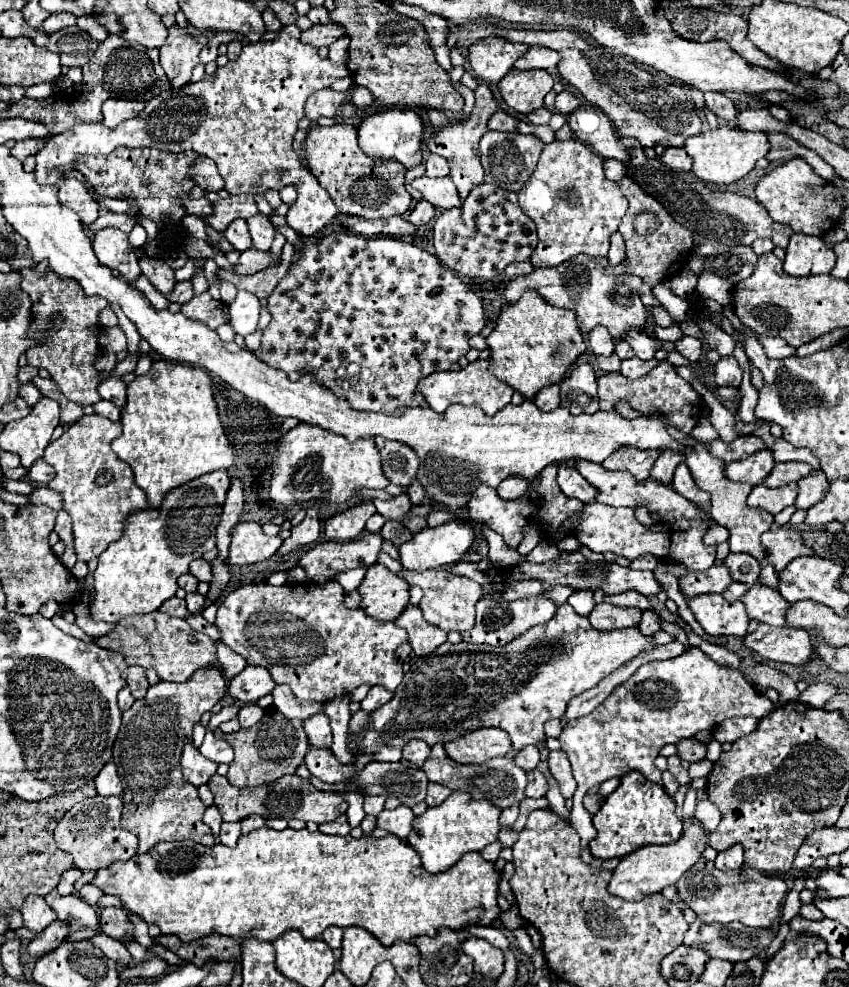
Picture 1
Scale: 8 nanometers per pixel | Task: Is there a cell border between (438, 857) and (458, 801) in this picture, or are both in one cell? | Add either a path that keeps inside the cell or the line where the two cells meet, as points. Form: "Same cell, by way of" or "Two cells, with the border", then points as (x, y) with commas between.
Same cell, by way of (439, 816)

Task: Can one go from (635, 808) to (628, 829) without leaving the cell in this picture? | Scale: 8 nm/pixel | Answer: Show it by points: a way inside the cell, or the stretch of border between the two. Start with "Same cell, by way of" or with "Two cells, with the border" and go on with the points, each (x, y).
Same cell, by way of (630, 826)

